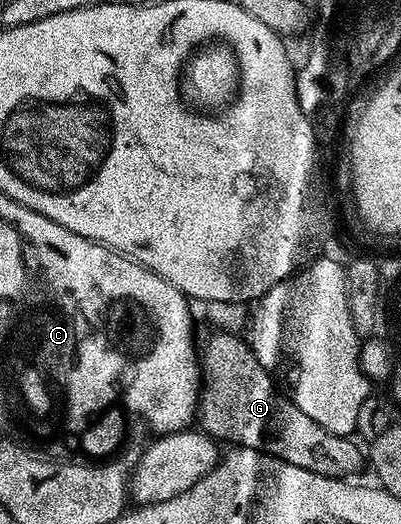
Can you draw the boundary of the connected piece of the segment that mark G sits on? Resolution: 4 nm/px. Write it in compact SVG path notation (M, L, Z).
M214 331L213 337L202 347L199 352L199 395L197 398L196 423L200 431L206 432L218 442L238 448L250 448L256 452L266 452L268 456L273 456L283 462L291 462L291 466L303 466L303 470L311 470L315 474L324 476L335 476L338 478L353 478L357 471L367 460L366 453L362 445L356 439L331 434L319 426L299 406L295 406L293 401L280 387L273 385L270 369L264 368L255 358L255 354L249 349L248 339L232 332Z

